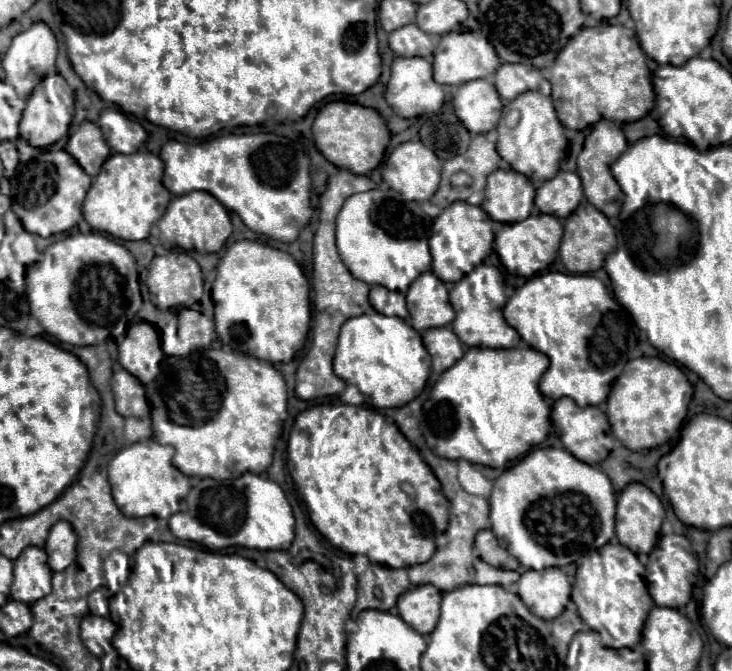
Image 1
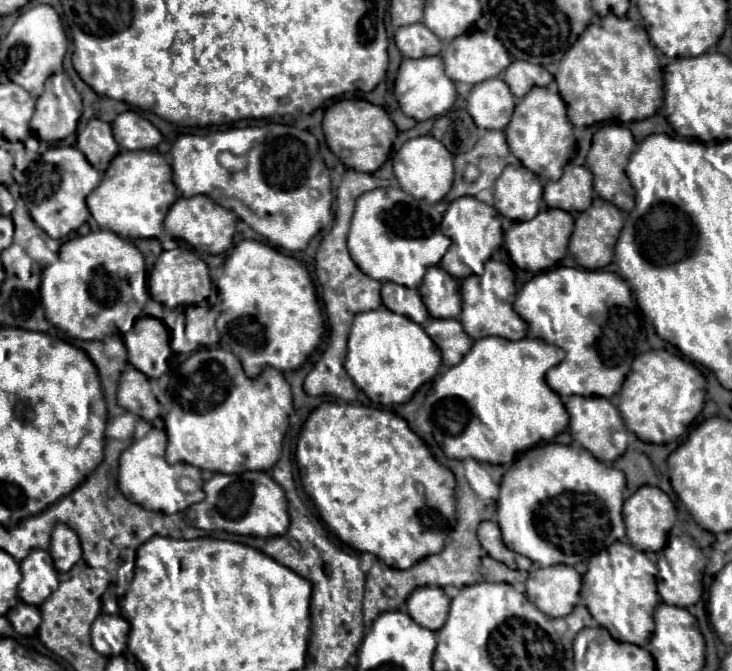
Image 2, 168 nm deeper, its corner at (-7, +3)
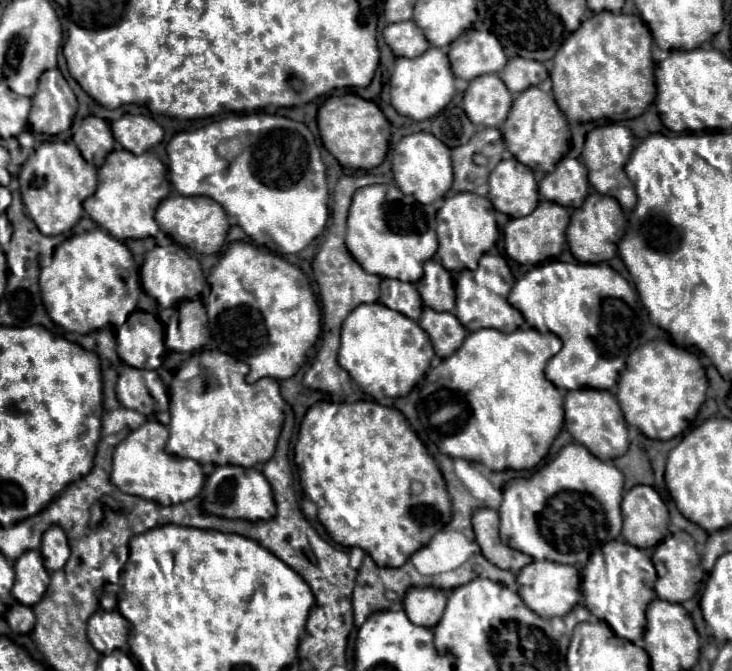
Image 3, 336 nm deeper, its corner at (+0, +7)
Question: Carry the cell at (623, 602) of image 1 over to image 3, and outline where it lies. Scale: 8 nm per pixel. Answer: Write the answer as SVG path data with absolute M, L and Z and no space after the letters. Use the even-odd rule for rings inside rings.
M615 539L590 555L581 583L585 607L595 617L605 621L615 631L615 635L639 643L645 633L645 609L649 601L655 599L655 579L657 573L646 551Z

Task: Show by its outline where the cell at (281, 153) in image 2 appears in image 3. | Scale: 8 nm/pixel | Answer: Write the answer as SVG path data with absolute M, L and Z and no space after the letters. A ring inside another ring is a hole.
M265 111L233 115L197 131L177 133L167 143L167 155L169 181L181 195L211 197L257 245L269 251L299 253L325 229L329 217L325 165L305 123ZM225 139L239 139L245 145L233 161L217 155L217 145Z

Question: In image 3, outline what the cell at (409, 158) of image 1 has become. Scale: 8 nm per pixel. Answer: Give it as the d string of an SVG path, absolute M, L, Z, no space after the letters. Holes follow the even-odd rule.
M421 131L405 135L393 149L393 177L403 193L417 197L421 203L433 203L441 199L453 183L451 151L443 141L433 137L433 133Z

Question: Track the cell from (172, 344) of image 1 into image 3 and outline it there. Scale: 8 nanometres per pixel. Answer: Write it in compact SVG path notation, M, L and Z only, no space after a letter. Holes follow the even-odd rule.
M199 299L181 301L176 315L166 324L165 345L168 350L191 354L206 346L210 332L203 303Z

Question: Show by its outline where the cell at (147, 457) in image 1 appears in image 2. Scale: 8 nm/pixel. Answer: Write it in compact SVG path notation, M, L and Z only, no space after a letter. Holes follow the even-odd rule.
M152 429L144 439L134 441L126 451L120 455L120 473L118 473L118 487L132 503L148 509L148 511L162 511L162 513L180 513L192 503L200 503L204 499L202 491L202 477L200 469L188 463L168 465L164 459L164 445L166 433L162 429ZM180 479L188 479L188 487L182 489Z

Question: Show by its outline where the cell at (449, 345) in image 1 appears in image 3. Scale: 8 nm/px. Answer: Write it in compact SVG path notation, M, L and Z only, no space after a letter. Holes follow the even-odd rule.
M429 307L423 309L419 325L431 337L435 353L441 359L453 355L461 347L461 341L467 335L467 329L457 321L457 317L453 313L447 313L447 311L439 313L439 311L429 309Z

